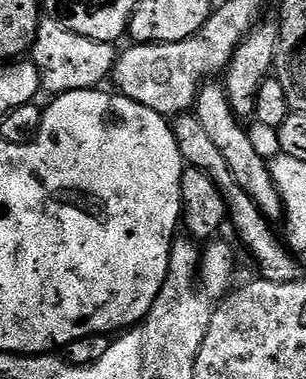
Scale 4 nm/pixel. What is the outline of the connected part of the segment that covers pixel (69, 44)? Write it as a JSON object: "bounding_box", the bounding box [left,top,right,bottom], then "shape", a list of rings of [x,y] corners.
{"bounding_box":[31,18,118,94],"shape":[[[45,18],[37,27],[37,41],[31,49],[31,62],[41,75],[42,89],[46,93],[49,91],[53,92],[52,94],[60,94],[104,85],[101,83],[110,79],[118,55],[118,49],[114,45],[83,38],[59,26],[54,20]]]}

